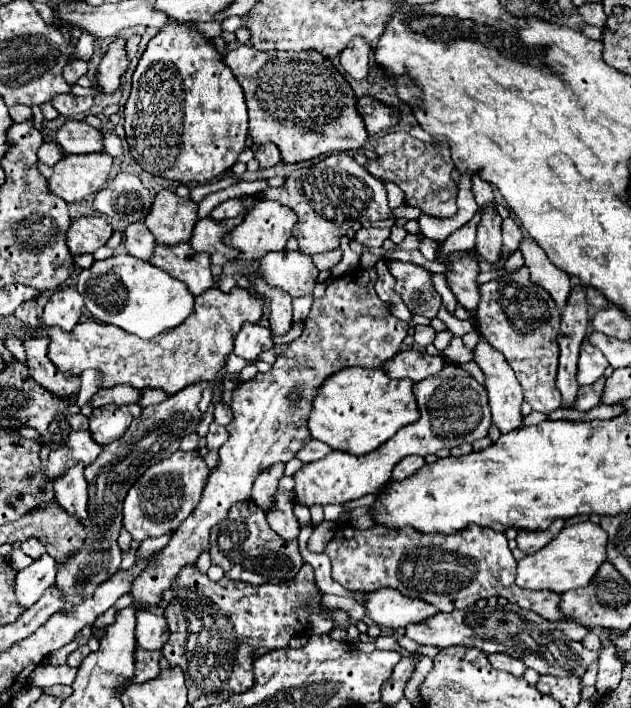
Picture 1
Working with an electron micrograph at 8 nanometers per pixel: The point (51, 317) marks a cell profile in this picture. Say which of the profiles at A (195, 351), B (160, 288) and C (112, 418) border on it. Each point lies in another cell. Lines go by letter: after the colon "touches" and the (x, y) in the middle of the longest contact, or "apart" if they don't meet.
A: touches (61, 327)
B: touches (78, 293)
C: apart

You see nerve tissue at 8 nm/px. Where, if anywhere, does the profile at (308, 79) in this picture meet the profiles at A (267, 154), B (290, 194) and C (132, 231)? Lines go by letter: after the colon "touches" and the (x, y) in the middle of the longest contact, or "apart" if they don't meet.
A: touches (275, 146)
B: touches (344, 151)
C: apart

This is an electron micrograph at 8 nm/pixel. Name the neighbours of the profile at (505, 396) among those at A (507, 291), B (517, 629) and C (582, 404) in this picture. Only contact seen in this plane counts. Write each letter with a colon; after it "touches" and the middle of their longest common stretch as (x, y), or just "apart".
A: touches (507, 364)
B: apart
C: apart

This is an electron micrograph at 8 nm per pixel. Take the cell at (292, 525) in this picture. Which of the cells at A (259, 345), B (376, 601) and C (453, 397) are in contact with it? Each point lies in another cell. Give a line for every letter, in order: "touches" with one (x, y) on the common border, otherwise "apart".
A: apart
B: apart
C: touches (290, 499)

